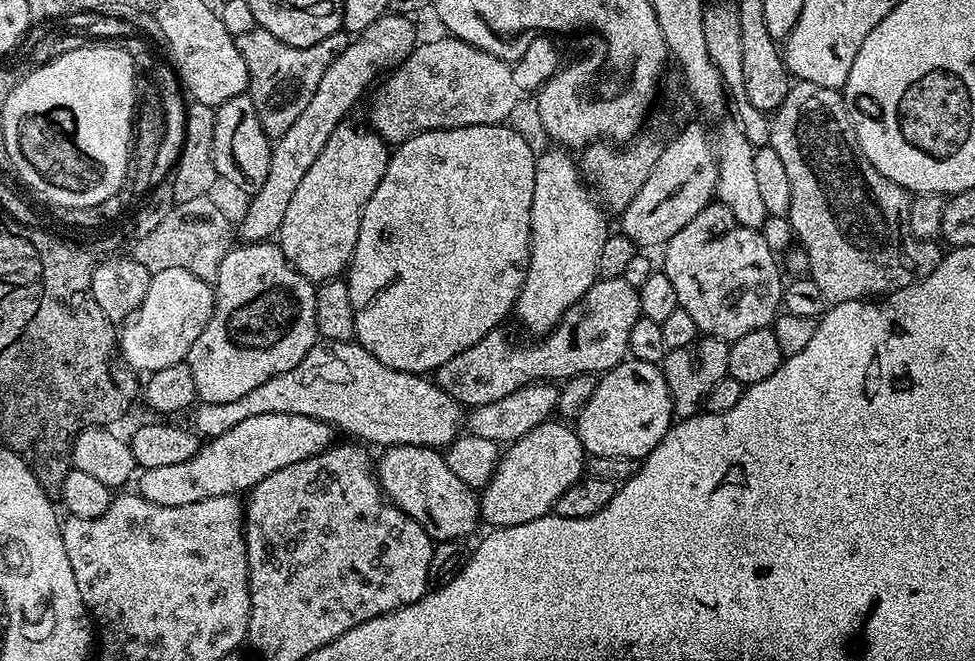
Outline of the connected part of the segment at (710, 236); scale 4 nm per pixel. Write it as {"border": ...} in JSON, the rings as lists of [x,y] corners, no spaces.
{"border":[[[713,202],[694,214],[694,218],[663,245],[663,252],[662,271],[678,293],[679,308],[694,318],[694,326],[698,326],[701,334],[731,342],[742,338],[742,334],[750,334],[750,330],[769,327],[781,311],[786,280],[780,277],[782,268],[779,263],[776,265],[777,253],[766,244],[760,230],[739,224],[725,204]]]}

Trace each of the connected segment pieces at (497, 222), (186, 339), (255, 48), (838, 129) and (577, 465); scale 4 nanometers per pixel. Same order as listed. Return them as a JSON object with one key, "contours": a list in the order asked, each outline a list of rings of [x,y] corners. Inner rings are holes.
{"contours":[[[[507,123],[479,124],[419,132],[389,155],[386,174],[382,174],[382,182],[378,182],[374,194],[370,194],[362,210],[362,222],[358,226],[358,242],[352,255],[352,263],[346,269],[350,302],[354,306],[355,339],[370,354],[374,354],[378,362],[403,372],[435,373],[436,369],[450,362],[454,354],[470,350],[470,346],[486,338],[486,334],[497,331],[503,325],[500,323],[515,309],[516,299],[526,278],[528,259],[532,253],[530,202],[534,202],[537,153],[532,152],[527,138],[522,133],[508,127]]],[[[180,268],[153,271],[146,296],[124,326],[128,328],[119,329],[119,359],[121,356],[129,369],[143,374],[162,370],[162,366],[181,363],[187,357],[190,346],[194,346],[198,334],[206,330],[206,322],[210,322],[210,314],[215,305],[213,285],[196,277],[190,270]]],[[[264,28],[250,30],[250,34],[235,37],[238,50],[248,63],[247,95],[252,97],[254,110],[264,127],[264,133],[270,138],[286,134],[298,114],[306,110],[310,98],[314,98],[314,90],[318,90],[318,82],[322,82],[322,74],[330,66],[334,54],[344,51],[350,43],[349,33],[341,30],[330,34],[322,42],[305,48],[295,48],[270,34]]],[[[805,80],[793,83],[782,106],[771,117],[771,127],[770,145],[782,158],[787,177],[790,178],[787,218],[799,247],[808,256],[810,278],[818,282],[818,290],[822,290],[822,298],[826,298],[829,305],[883,298],[935,272],[942,262],[939,243],[917,240],[910,230],[908,219],[912,196],[908,189],[878,174],[866,154],[862,154],[862,146],[858,146],[854,126],[848,117],[848,107],[837,89]]],[[[549,418],[543,424],[534,426],[530,434],[518,438],[503,449],[490,482],[478,496],[480,519],[485,525],[488,523],[492,528],[509,528],[549,515],[555,509],[558,498],[562,498],[562,494],[566,494],[566,490],[570,490],[570,486],[574,486],[574,482],[578,482],[585,475],[586,453],[575,427],[564,422],[555,424],[554,421],[555,419]]]]}

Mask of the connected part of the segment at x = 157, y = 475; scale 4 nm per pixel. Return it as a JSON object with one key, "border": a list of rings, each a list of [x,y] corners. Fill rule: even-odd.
{"border":[[[254,414],[238,426],[201,443],[196,453],[186,462],[174,466],[143,469],[139,473],[139,495],[158,506],[190,506],[190,502],[202,502],[202,498],[218,498],[244,494],[262,478],[302,462],[302,458],[314,458],[334,443],[331,424],[318,418],[306,418],[304,414]]]}

